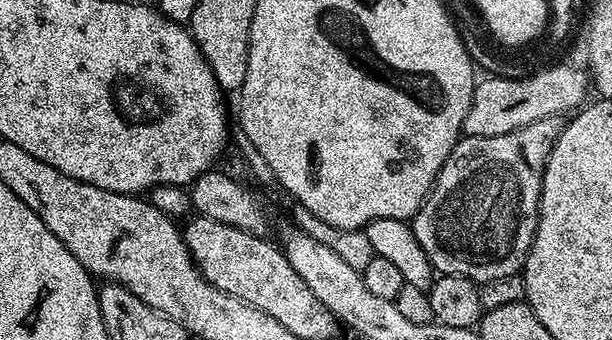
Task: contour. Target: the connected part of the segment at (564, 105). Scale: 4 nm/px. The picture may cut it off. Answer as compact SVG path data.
M548 67L537 75L528 73L523 78L484 78L477 82L470 113L466 113L463 130L465 136L477 135L480 139L498 137L502 133L522 129L539 119L561 117L560 115L564 114L567 116L589 98L587 97L588 87L590 91L589 76L585 72L583 75L576 67Z

